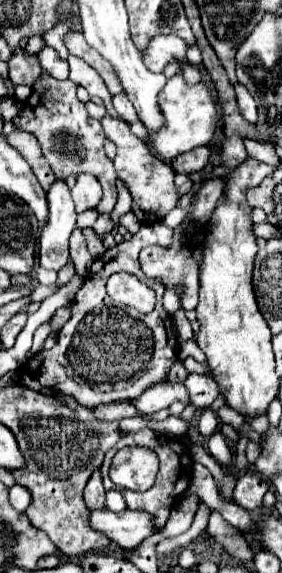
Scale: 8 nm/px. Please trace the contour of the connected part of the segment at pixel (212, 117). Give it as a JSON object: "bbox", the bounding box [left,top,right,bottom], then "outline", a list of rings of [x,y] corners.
{"bbox":[150,73,220,159],"outline":[[[182,73],[174,75],[172,79],[168,79],[164,91],[160,93],[160,107],[164,111],[168,127],[164,127],[164,131],[160,135],[150,135],[150,137],[152,137],[154,151],[162,159],[174,159],[180,153],[186,153],[200,145],[208,145],[212,141],[220,115],[218,115],[214,95],[204,81],[200,81],[196,85],[186,85]]]}

